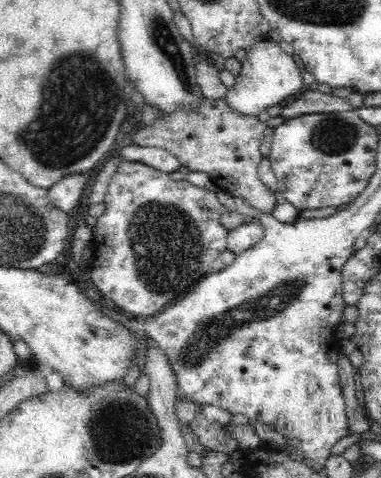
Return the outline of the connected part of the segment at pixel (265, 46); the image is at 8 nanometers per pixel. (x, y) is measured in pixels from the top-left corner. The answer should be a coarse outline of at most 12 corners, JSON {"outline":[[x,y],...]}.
{"outline":[[271,40],[247,51],[224,99],[258,116],[299,94],[293,56]]}

